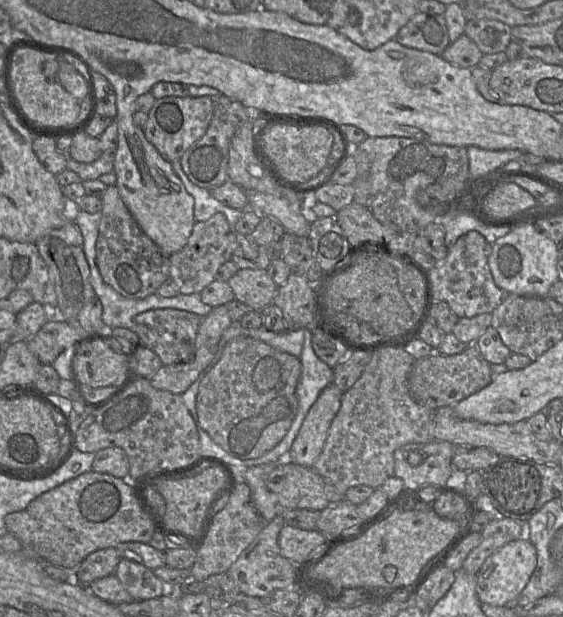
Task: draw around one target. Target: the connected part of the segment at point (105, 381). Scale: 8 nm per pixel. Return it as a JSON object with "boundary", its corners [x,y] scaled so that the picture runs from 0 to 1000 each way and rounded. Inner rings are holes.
{"boundary":[[[167,551],[140,564],[131,598],[139,614],[158,627],[210,624],[220,616],[222,582],[183,553]]]}

